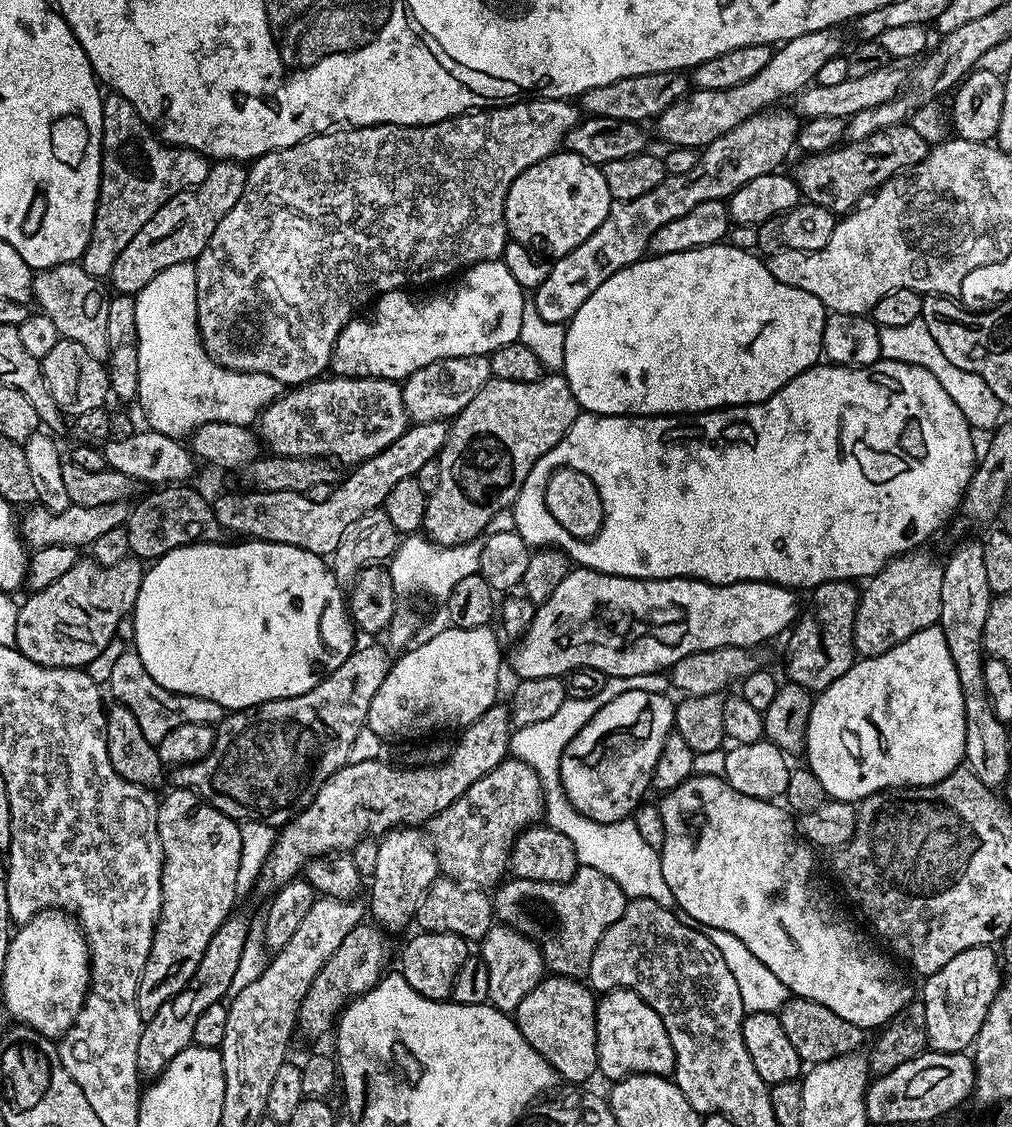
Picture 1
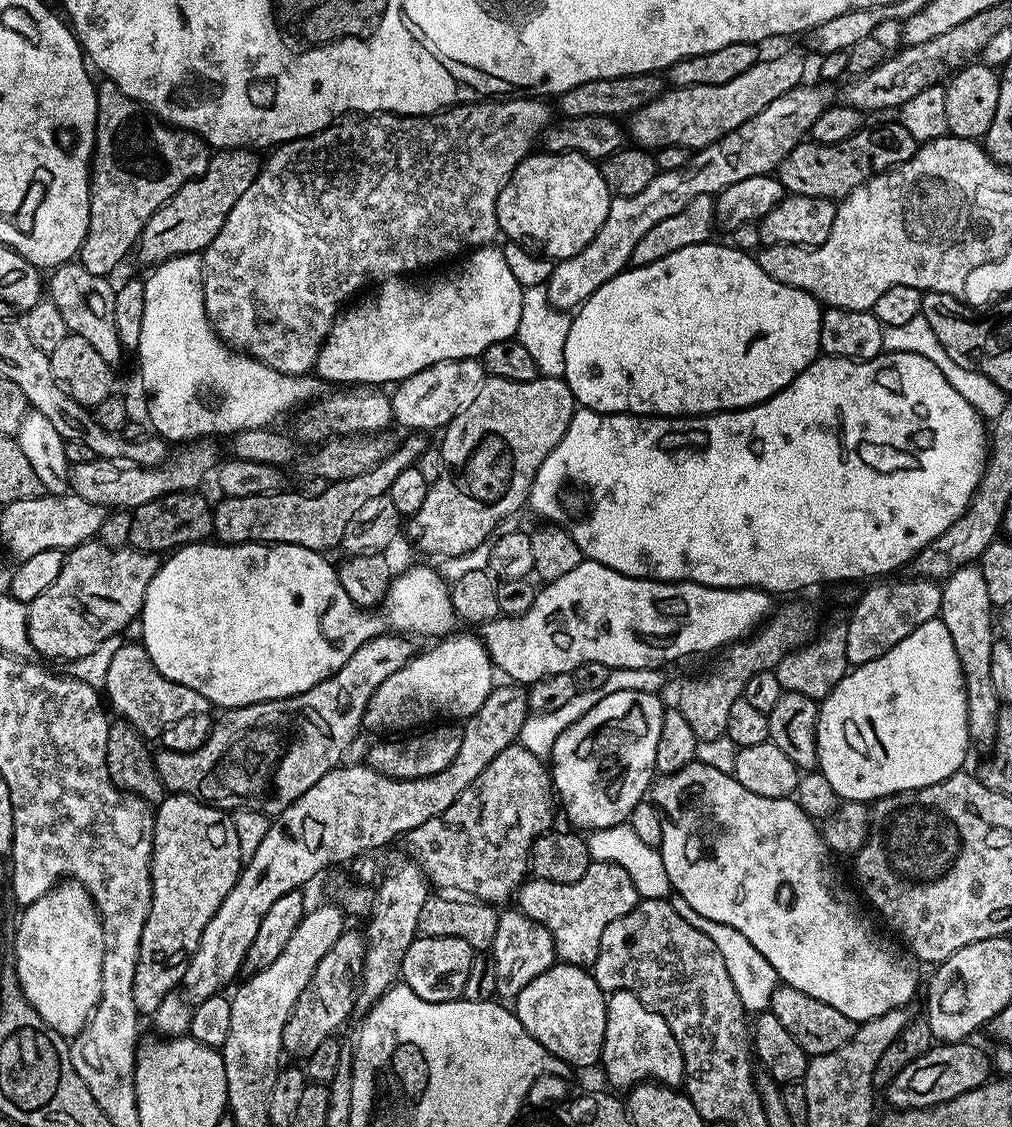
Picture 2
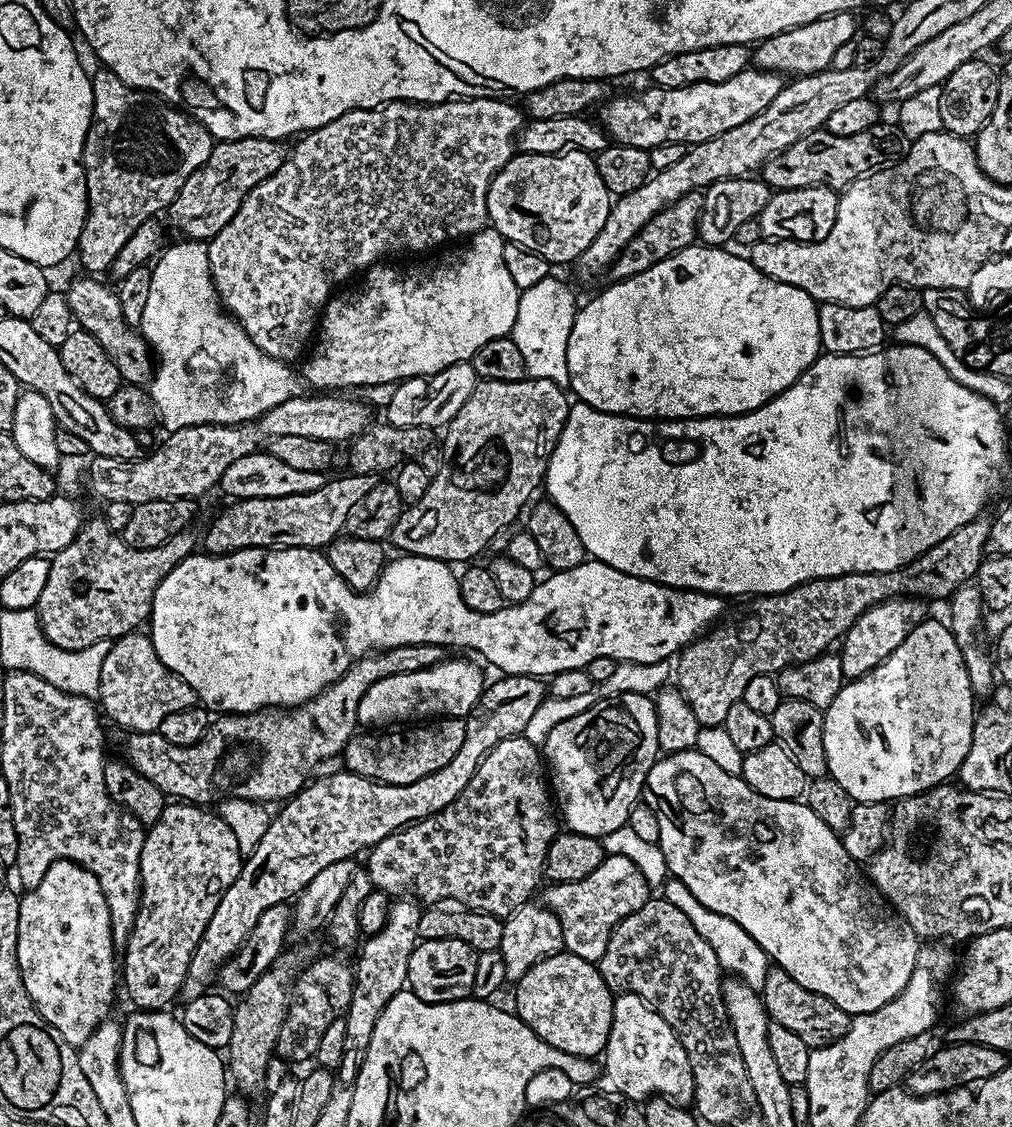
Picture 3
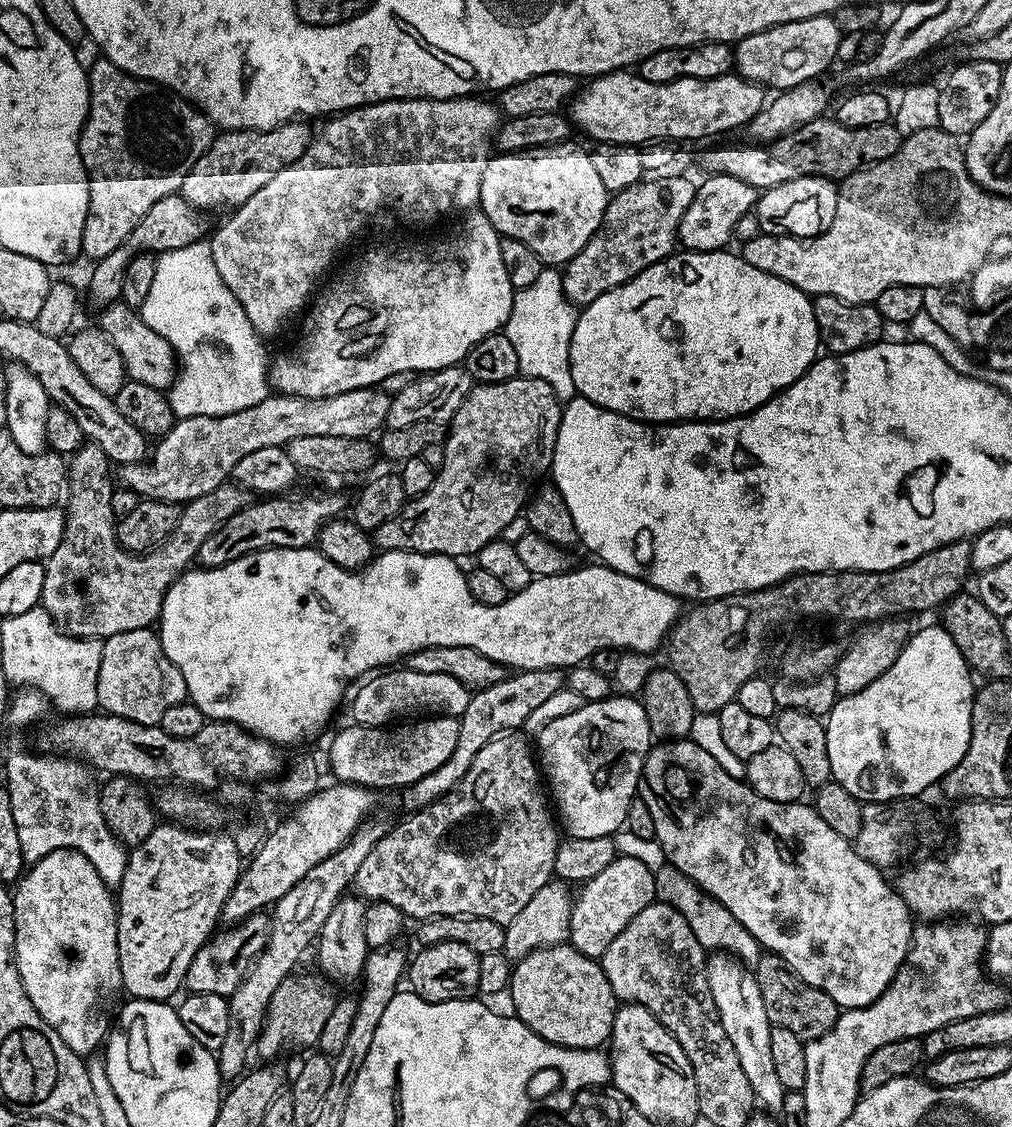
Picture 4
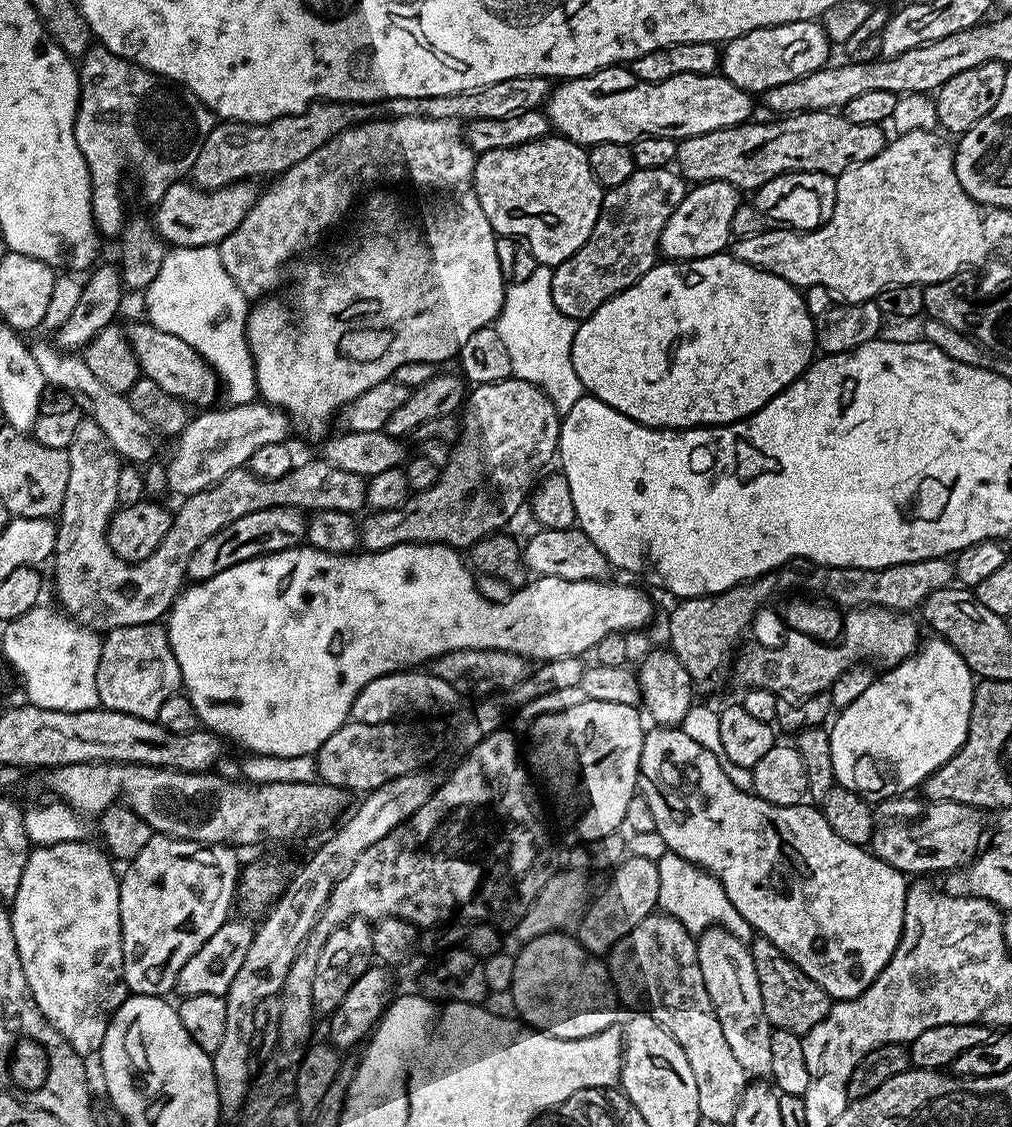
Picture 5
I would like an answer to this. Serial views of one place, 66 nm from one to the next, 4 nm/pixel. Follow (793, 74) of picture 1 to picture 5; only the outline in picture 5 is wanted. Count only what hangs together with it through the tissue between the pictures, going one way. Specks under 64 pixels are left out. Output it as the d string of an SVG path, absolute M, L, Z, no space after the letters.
M613 66L588 76L557 83L546 111L552 127L565 140L581 146L602 142L631 145L642 136L671 136L679 142L736 124L749 123L753 97L722 74L678 74L662 82L646 82L624 66Z

